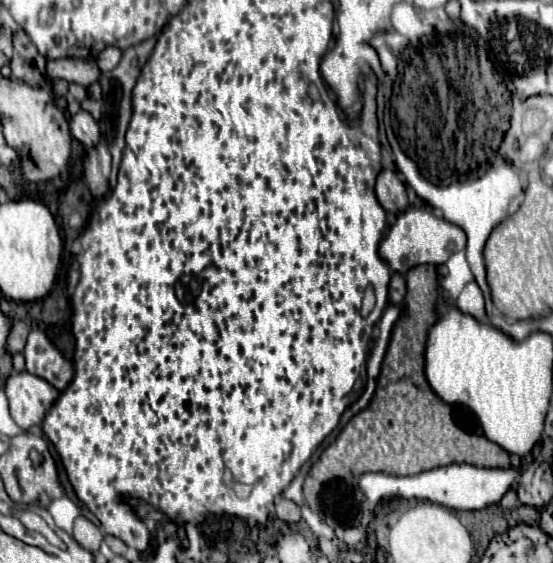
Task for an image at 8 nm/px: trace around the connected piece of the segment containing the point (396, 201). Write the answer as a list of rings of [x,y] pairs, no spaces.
[[[383,170],[377,176],[375,192],[377,192],[377,198],[383,206],[383,210],[393,212],[393,214],[405,212],[405,208],[409,204],[407,190],[405,190],[405,184],[397,178],[397,174],[393,170]]]

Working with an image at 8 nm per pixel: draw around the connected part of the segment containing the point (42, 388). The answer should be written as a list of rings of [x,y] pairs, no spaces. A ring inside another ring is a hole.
[[[29,372],[11,374],[5,384],[5,394],[11,408],[11,418],[25,430],[41,426],[47,410],[59,398],[59,390],[39,376]]]

